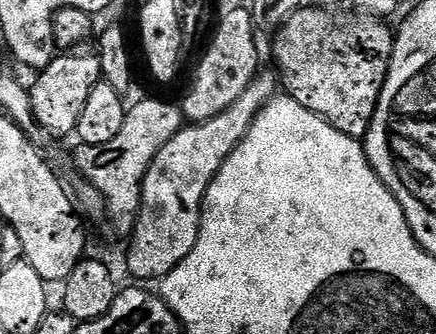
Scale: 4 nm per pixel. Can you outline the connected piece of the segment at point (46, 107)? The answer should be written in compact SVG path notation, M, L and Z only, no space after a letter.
M59 53L55 60L34 76L35 84L30 84L33 101L33 117L36 128L55 139L63 139L75 135L77 121L81 121L81 113L85 109L85 100L93 93L93 85L103 78L98 54L79 55L83 53Z

